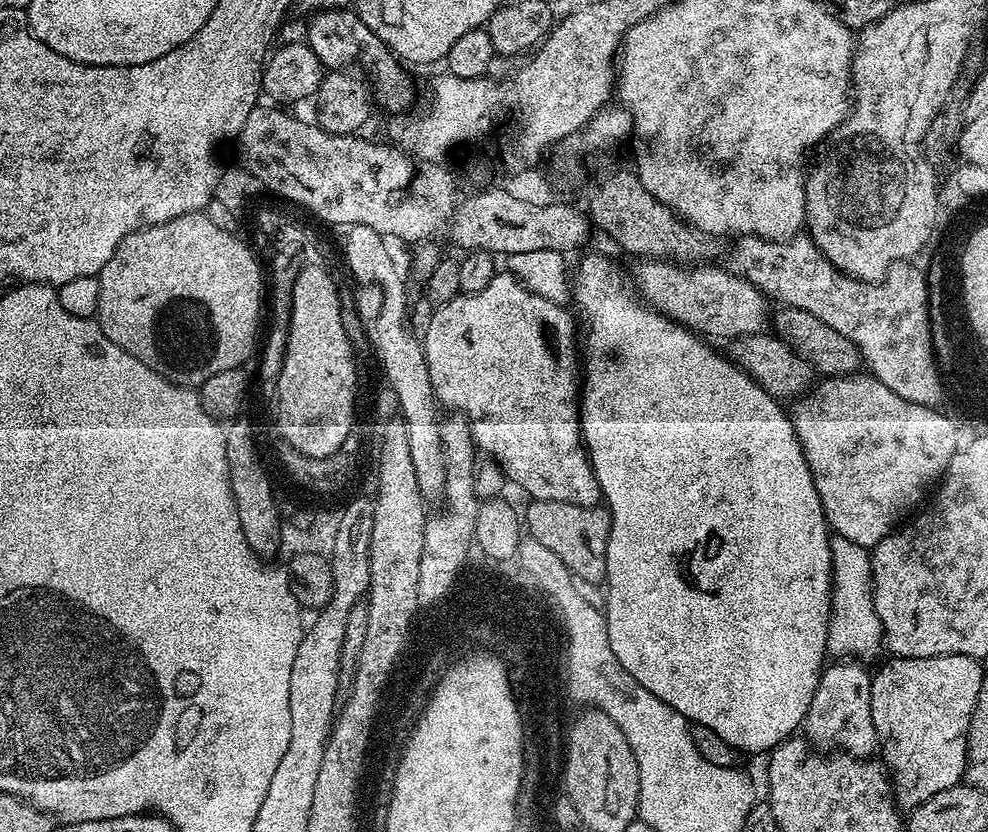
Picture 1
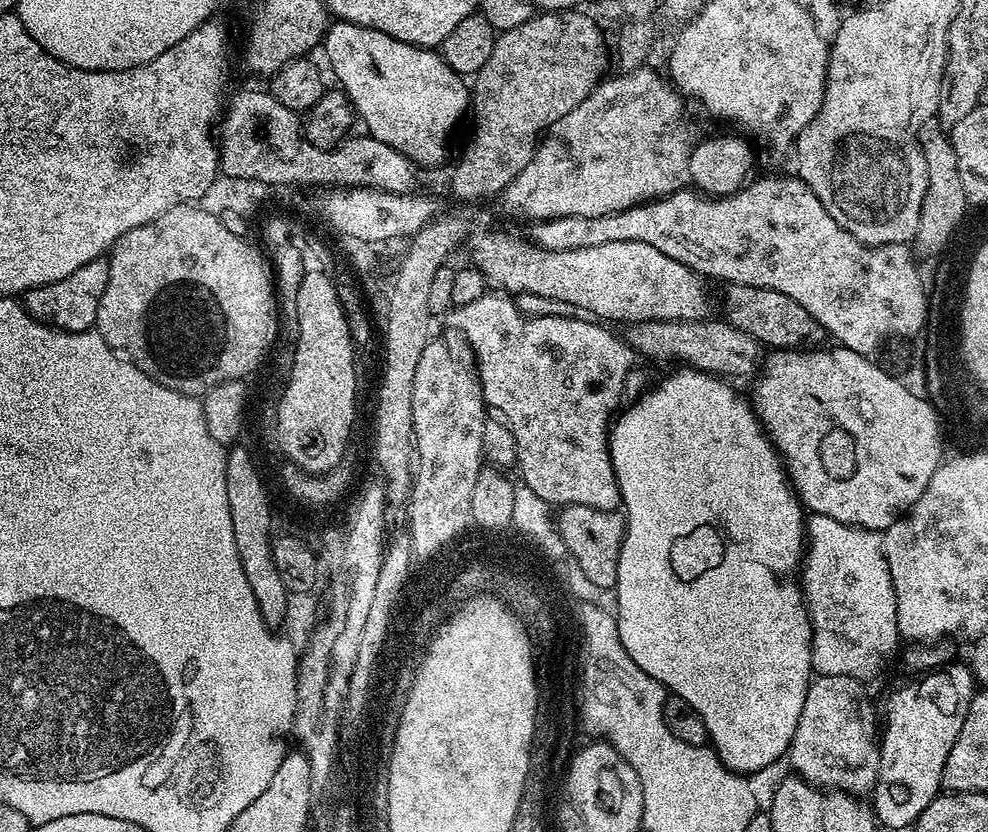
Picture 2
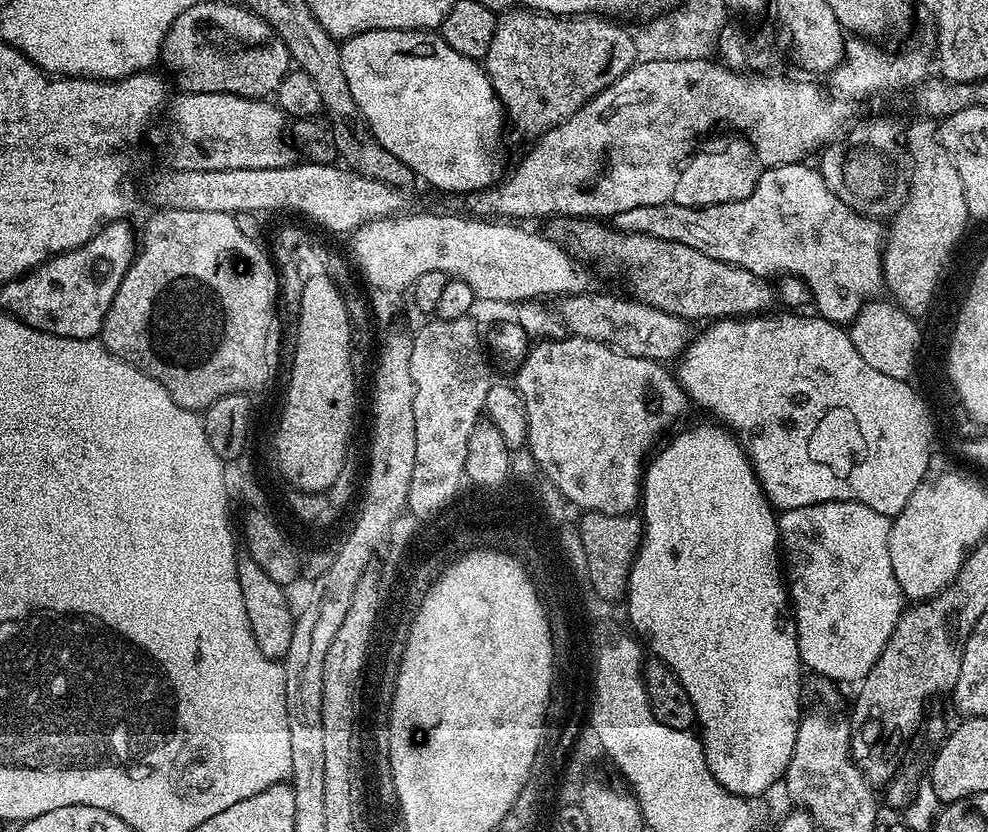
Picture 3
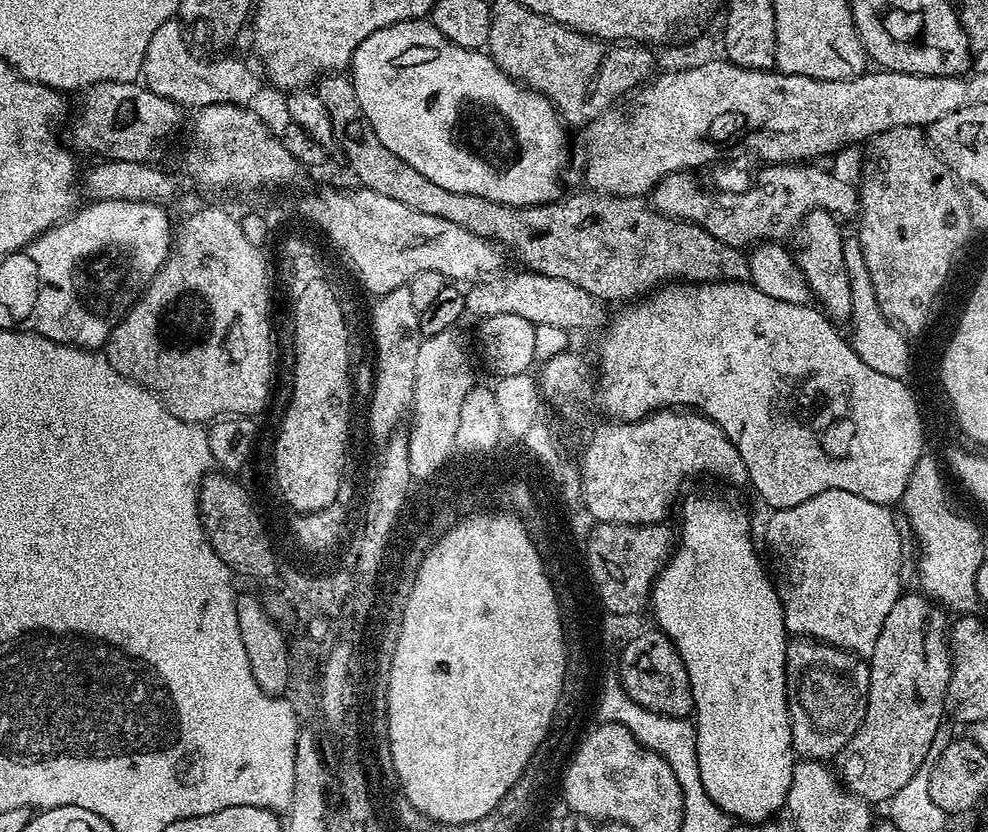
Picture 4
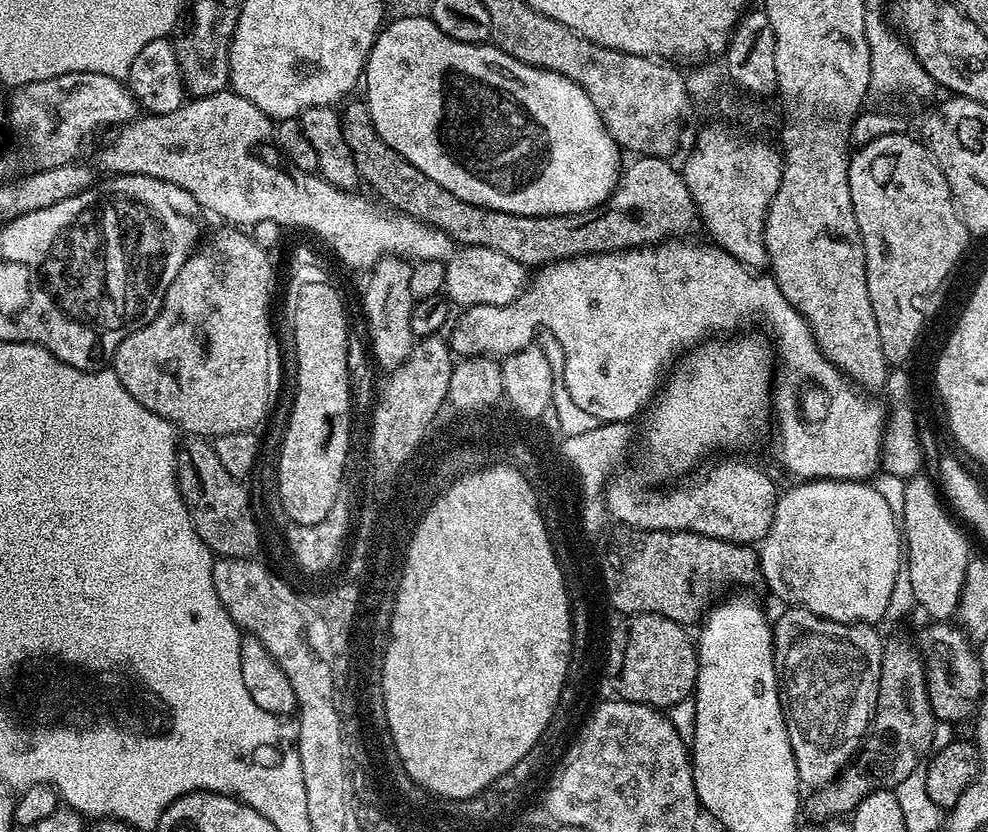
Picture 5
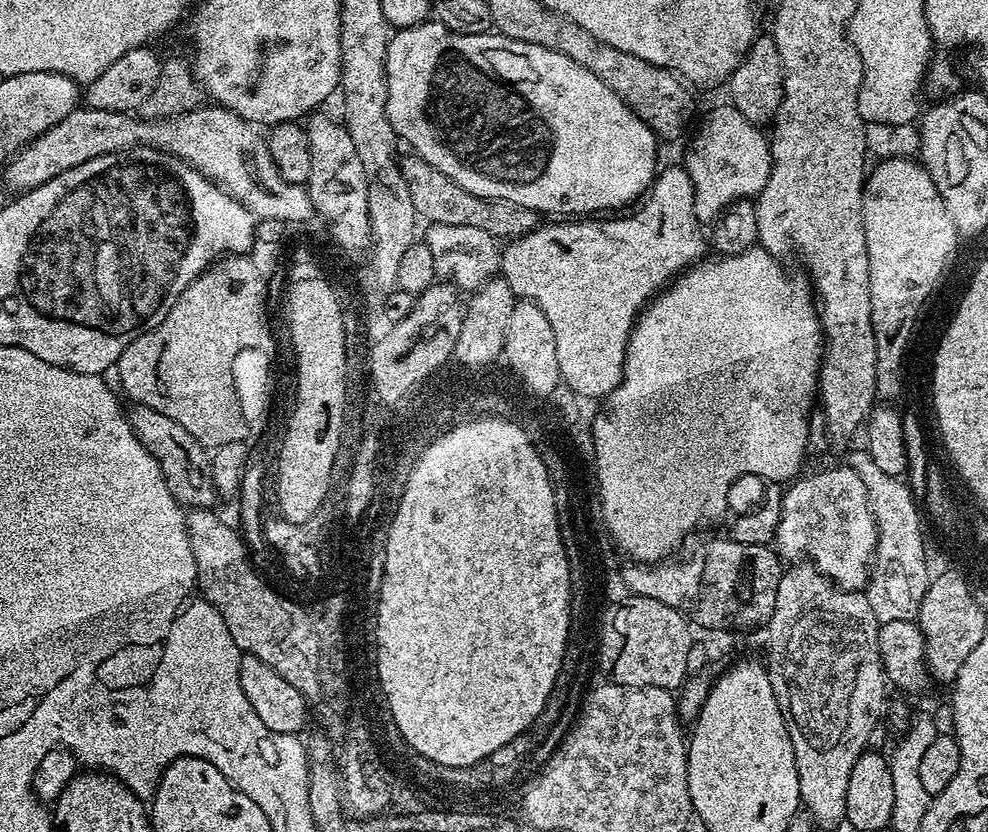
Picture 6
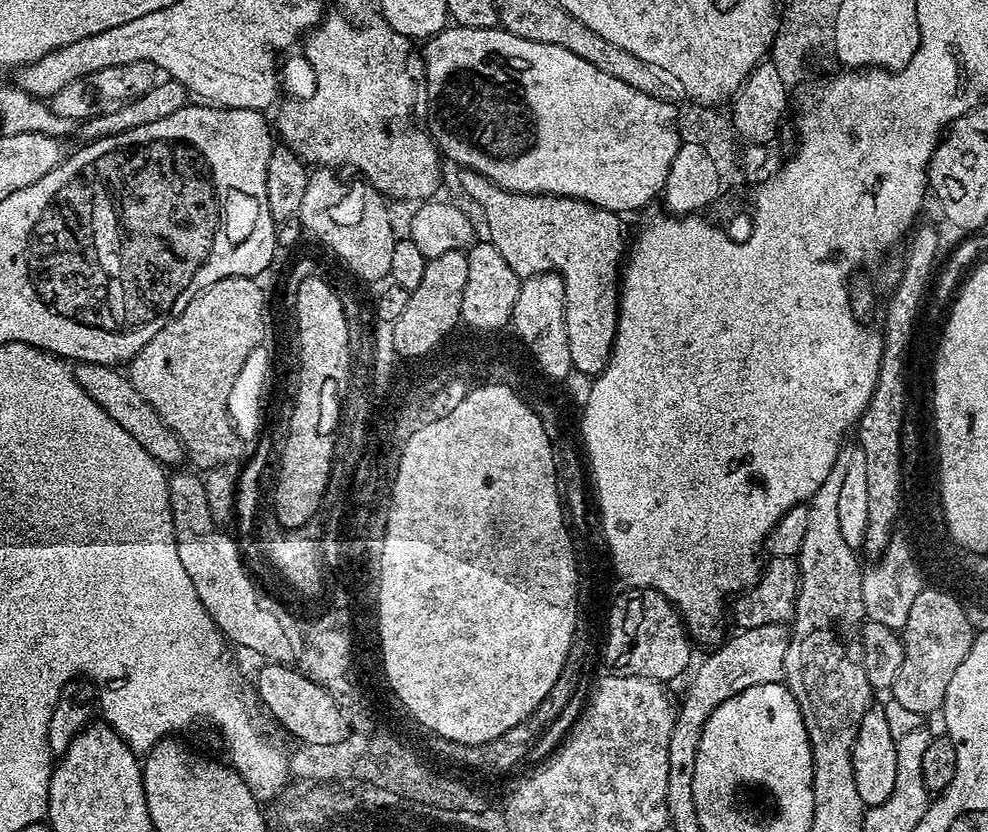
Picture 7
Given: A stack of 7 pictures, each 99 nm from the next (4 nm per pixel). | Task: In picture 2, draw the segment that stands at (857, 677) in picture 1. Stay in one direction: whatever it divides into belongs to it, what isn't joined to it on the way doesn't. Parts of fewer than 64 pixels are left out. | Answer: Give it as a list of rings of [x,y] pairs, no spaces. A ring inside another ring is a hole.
[[[817,675],[809,684],[806,702],[802,702],[802,714],[794,730],[792,745],[786,753],[786,760],[792,763],[791,771],[801,780],[815,784],[818,788],[849,794],[868,794],[875,788],[880,769],[878,716],[875,716],[872,700],[864,688],[867,687],[861,681],[845,676]]]

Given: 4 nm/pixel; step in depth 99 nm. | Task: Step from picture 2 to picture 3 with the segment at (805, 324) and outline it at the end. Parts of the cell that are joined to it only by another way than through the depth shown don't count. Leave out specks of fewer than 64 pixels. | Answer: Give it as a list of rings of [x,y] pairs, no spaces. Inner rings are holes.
[[[556,216],[547,221],[548,229],[546,235],[549,240],[565,248],[577,261],[589,262],[597,260],[600,264],[613,264],[621,268],[626,275],[632,279],[631,295],[644,304],[654,306],[666,314],[674,314],[678,318],[695,322],[715,322],[718,320],[731,320],[733,318],[747,318],[758,316],[769,311],[772,303],[778,300],[767,279],[756,276],[750,270],[739,268],[736,265],[718,261],[702,250],[694,249],[692,246],[683,245],[680,242],[664,241],[662,238],[650,237],[644,233],[622,232],[615,226],[609,226],[596,218],[581,218],[579,216]]]

